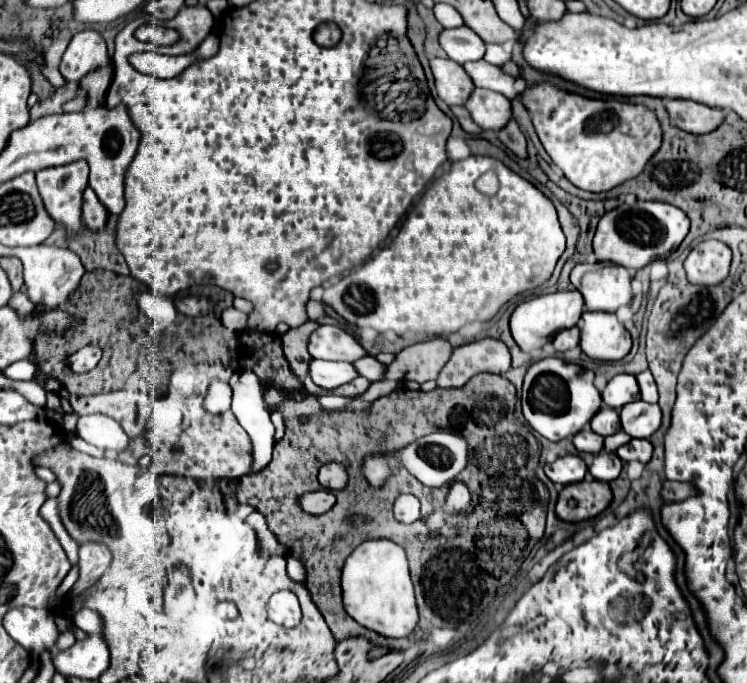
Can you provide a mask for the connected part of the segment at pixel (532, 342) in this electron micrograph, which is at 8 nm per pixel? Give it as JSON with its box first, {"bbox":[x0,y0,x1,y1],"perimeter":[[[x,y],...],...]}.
{"bbox":[511,290,583,352],"perimeter":[[[577,290],[553,292],[553,294],[545,294],[545,296],[537,296],[537,298],[531,298],[527,302],[521,302],[515,308],[515,312],[511,314],[513,340],[517,342],[517,346],[523,352],[541,348],[547,342],[551,342],[557,332],[575,326],[581,318],[581,312],[583,312],[583,296]]]}

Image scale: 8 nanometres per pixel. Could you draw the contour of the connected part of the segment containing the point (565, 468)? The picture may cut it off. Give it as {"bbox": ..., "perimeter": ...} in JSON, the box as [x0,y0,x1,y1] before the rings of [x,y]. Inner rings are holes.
{"bbox":[545,454,587,486],"perimeter":[[[567,454],[563,458],[557,458],[553,464],[547,464],[545,474],[549,476],[551,482],[567,486],[573,482],[581,482],[587,474],[587,466],[579,456]]]}

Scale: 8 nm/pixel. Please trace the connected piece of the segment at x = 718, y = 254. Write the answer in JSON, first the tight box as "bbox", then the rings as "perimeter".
{"bbox":[685,240,731,284],"perimeter":[[[719,240],[699,242],[685,258],[685,272],[691,284],[719,284],[727,278],[731,264],[731,250]]]}

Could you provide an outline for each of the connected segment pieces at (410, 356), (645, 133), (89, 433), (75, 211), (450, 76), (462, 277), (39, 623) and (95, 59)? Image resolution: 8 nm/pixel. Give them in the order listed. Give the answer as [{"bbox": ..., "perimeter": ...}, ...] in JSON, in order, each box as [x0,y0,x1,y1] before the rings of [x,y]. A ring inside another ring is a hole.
[{"bbox":[383,338,453,382],"perimeter":[[[431,338],[401,350],[391,364],[385,366],[383,380],[397,382],[425,382],[435,380],[443,364],[449,360],[453,348],[445,338]]]},{"bbox":[523,84,659,192],"perimeter":[[[549,84],[527,86],[523,104],[531,114],[545,152],[563,170],[565,178],[581,190],[607,192],[631,180],[631,176],[643,170],[651,152],[659,148],[659,122],[655,114],[643,106],[617,100],[593,100],[563,92]]]},{"bbox":[77,414,129,452],"perimeter":[[[105,414],[81,416],[77,422],[77,436],[101,450],[123,452],[129,446],[129,438],[123,432],[121,424]]]},{"bbox":[37,162,89,234],"perimeter":[[[85,162],[51,166],[37,172],[37,186],[39,186],[39,194],[43,194],[43,204],[47,214],[55,220],[57,226],[63,226],[69,234],[77,234],[85,230],[81,204],[83,204],[83,190],[87,188],[87,176],[89,176],[89,168]]]},{"bbox":[429,58,475,106],"perimeter":[[[431,58],[429,66],[435,78],[439,98],[449,106],[453,104],[461,106],[461,102],[467,100],[467,92],[475,88],[471,78],[465,74],[465,70],[447,58]]]},{"bbox":[323,156,565,336],"perimeter":[[[469,156],[453,162],[451,170],[425,190],[387,248],[377,252],[357,272],[351,272],[347,278],[341,278],[341,282],[325,288],[323,302],[349,324],[373,328],[379,334],[395,332],[397,336],[403,336],[413,332],[445,336],[469,322],[491,320],[513,296],[549,280],[563,250],[565,234],[551,200],[531,182],[509,170],[501,160],[491,156]],[[489,162],[495,162],[493,168],[501,182],[495,196],[485,196],[473,186],[475,180],[489,170]]]},{"bbox":[3,608,59,656],"perimeter":[[[15,608],[11,612],[7,612],[3,626],[7,630],[7,634],[19,642],[27,652],[37,654],[39,656],[43,651],[53,650],[55,643],[59,637],[59,632],[55,624],[54,615],[50,610],[43,610],[43,608]]]},{"bbox":[59,30,111,81],"perimeter":[[[83,30],[71,38],[69,48],[63,54],[59,70],[63,78],[79,81],[89,72],[109,64],[111,60],[109,60],[107,44],[103,36],[95,30]]]}]

